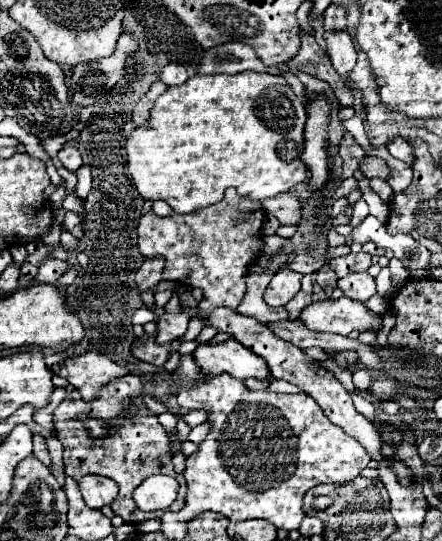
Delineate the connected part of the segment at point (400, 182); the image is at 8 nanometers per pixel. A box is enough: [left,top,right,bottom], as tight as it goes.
[367,146,413,192]

